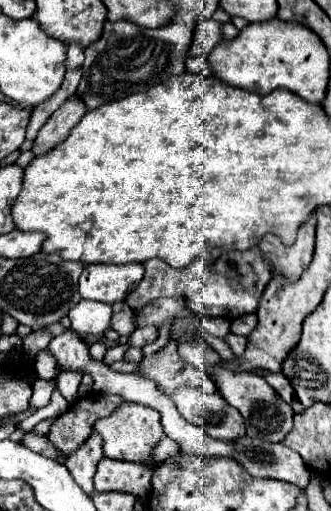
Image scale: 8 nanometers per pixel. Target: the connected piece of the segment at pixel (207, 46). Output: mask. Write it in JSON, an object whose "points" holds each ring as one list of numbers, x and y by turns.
{"points":[[213,18,201,20,195,28,195,36,193,36,193,44,189,48,189,56,207,56,213,50,213,46,223,40,221,26,223,24,213,20]]}

